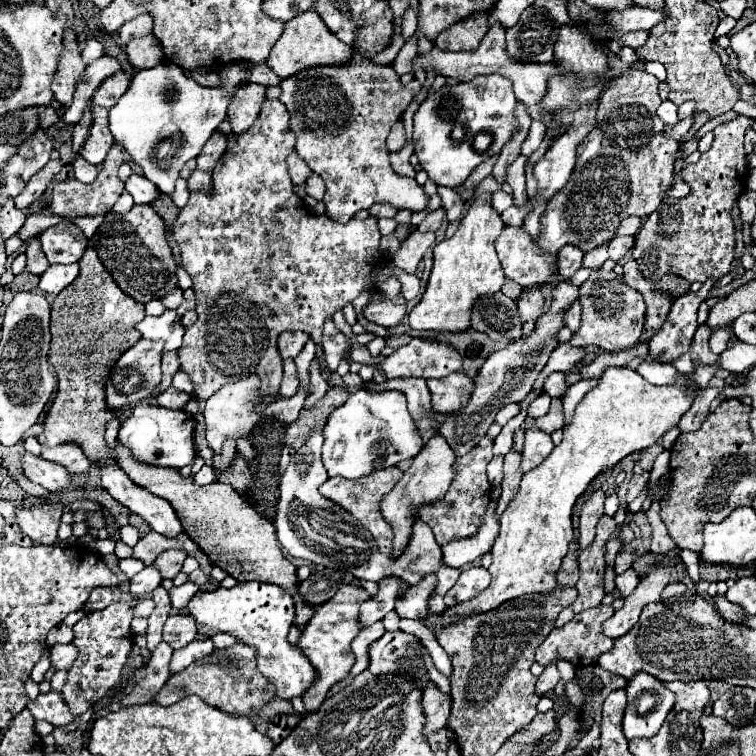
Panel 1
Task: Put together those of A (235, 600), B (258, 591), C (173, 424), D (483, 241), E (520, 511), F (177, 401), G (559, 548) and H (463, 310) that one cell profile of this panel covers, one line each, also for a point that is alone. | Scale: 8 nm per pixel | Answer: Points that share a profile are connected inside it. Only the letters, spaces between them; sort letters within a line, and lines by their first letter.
A B
C
D H
E G
F

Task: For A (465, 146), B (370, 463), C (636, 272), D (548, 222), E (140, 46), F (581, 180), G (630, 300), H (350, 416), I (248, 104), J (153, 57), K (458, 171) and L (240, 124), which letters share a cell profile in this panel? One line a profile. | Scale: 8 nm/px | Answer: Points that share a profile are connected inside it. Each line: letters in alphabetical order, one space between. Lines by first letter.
A K
B H
C
D F
E J
G
I L

